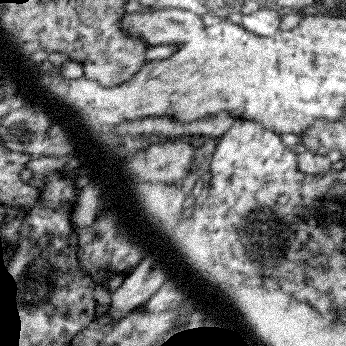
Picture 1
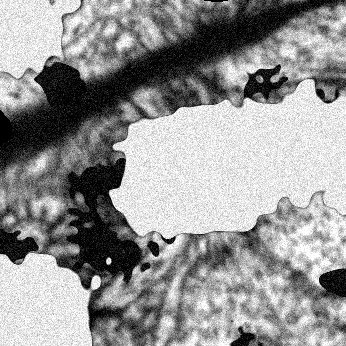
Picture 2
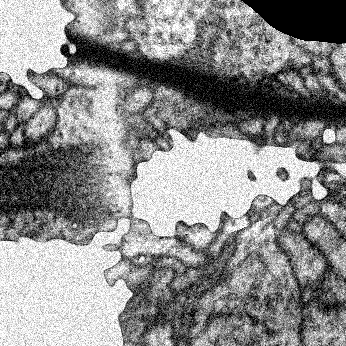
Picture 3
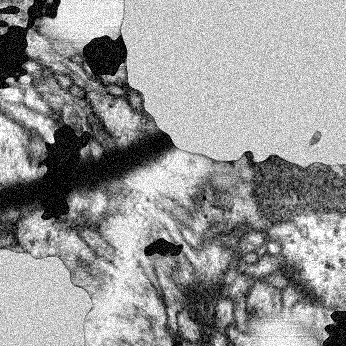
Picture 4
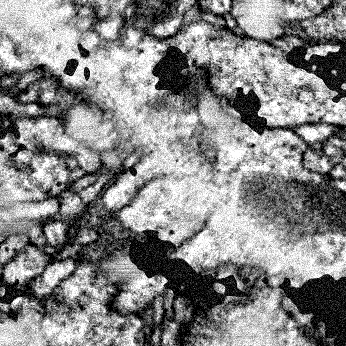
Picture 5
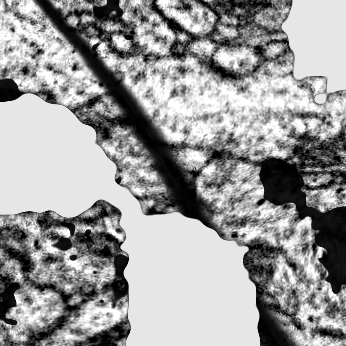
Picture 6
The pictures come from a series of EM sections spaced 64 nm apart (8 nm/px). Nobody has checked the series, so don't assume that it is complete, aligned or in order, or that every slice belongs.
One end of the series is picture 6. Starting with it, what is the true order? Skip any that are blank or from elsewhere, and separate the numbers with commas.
6, 1, 2, 5, 3, 4

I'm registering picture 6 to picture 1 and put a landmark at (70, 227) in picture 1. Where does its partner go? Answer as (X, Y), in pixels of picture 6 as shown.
(28, 244)

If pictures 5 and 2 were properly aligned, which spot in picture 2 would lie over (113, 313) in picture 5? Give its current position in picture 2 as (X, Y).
(110, 302)

